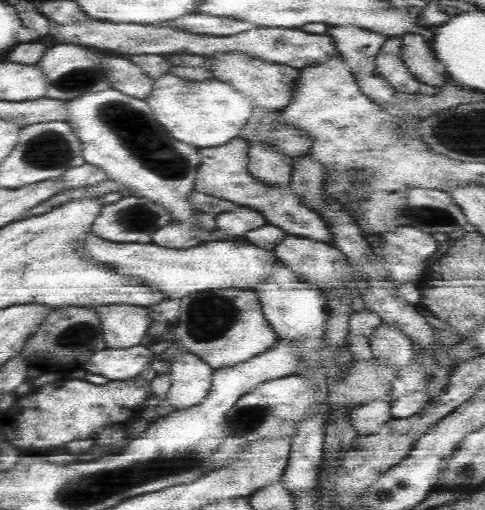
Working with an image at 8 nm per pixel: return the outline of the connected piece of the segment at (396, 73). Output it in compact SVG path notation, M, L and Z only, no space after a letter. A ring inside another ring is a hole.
M387 39L387 43L381 47L375 59L381 77L391 83L395 93L407 95L415 95L417 91L427 93L427 85L423 87L421 81L407 69L401 55L403 55L403 39Z

